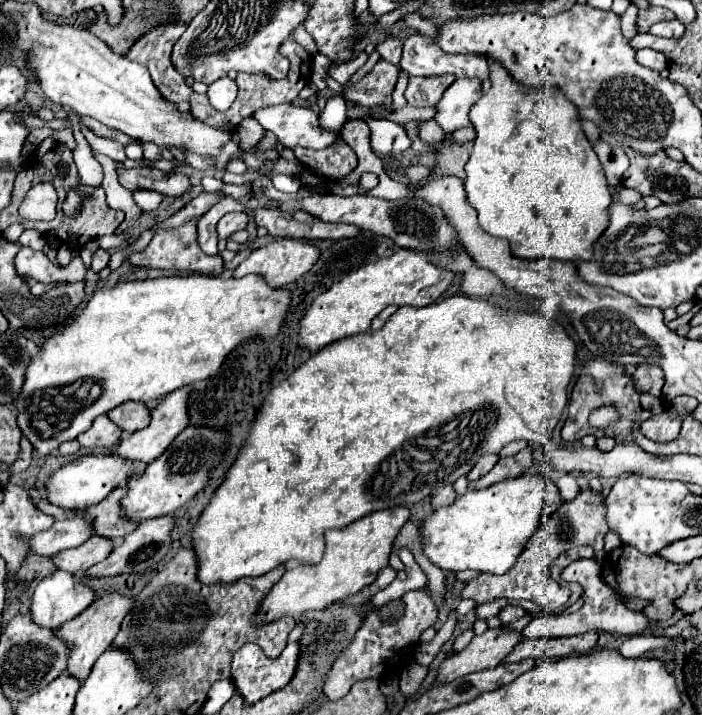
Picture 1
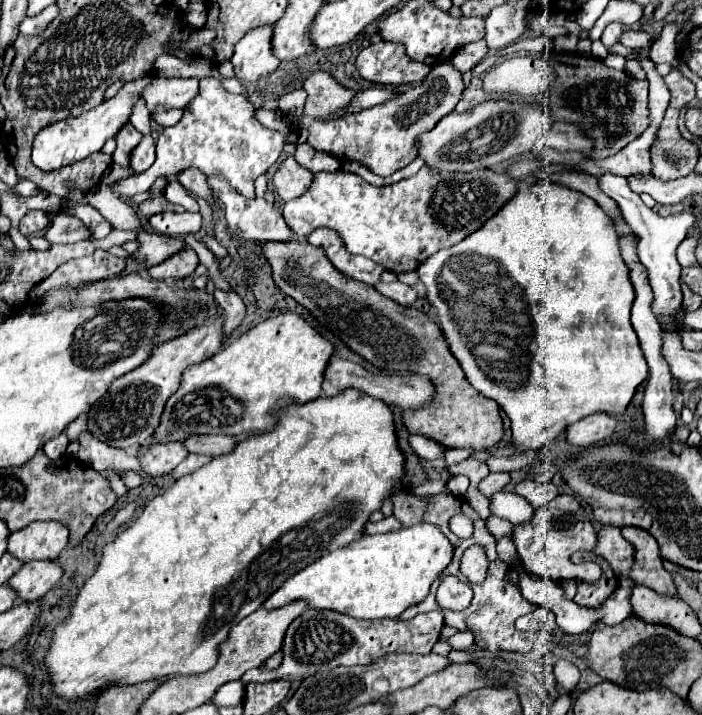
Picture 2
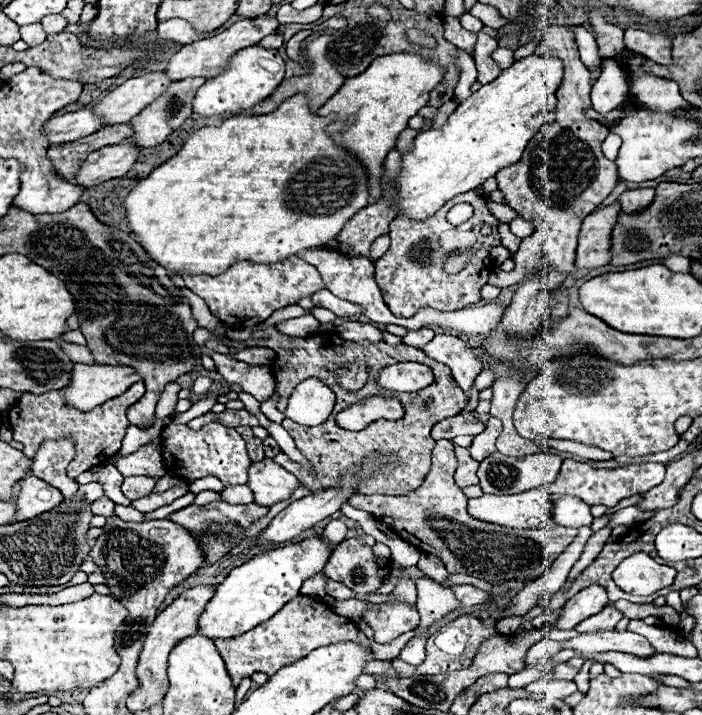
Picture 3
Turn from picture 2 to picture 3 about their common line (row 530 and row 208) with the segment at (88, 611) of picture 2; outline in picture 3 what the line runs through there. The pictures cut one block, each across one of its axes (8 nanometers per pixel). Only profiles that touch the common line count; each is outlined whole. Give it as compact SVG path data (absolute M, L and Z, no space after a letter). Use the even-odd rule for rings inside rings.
M296 94L288 100L284 100L278 110L270 112L270 114L262 114L262 116L232 116L228 120L224 120L220 126L206 126L196 130L194 134L190 134L186 138L186 142L182 144L182 150L168 162L160 164L156 170L150 172L148 178L140 180L130 194L124 198L122 206L126 210L126 222L130 226L130 230L138 236L138 244L150 254L150 258L154 258L160 266L164 266L168 270L168 276L180 274L208 274L208 276L218 276L222 274L232 262L256 262L256 264L272 264L272 262L280 262L292 254L298 254L300 250L308 250L308 248L316 248L322 246L328 240L334 240L338 230L342 230L344 222L348 222L348 218L352 218L352 214L356 214L358 210L368 206L368 182L366 182L366 172L364 168L342 148L334 146L332 138L324 132L324 128L334 120L332 116L316 116L310 114L308 110L308 98L304 94Z

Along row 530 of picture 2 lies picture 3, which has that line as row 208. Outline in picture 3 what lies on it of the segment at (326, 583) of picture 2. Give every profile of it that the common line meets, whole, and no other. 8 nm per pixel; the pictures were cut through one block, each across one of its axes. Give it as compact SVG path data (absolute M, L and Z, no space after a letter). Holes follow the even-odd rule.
M532 54L514 62L496 80L492 80L490 84L484 84L480 90L472 92L470 98L460 102L442 128L420 132L414 138L412 150L402 154L402 166L398 176L382 184L382 194L380 198L376 198L376 202L382 200L386 192L394 190L396 200L392 198L392 202L396 202L396 206L400 208L396 216L406 216L410 220L426 220L434 216L448 200L478 188L486 178L496 176L498 170L520 162L524 146L528 144L528 138L532 138L532 134L536 134L540 126L544 126L546 122L552 122L554 118L556 90L560 86L560 80L562 80L562 62L556 56Z

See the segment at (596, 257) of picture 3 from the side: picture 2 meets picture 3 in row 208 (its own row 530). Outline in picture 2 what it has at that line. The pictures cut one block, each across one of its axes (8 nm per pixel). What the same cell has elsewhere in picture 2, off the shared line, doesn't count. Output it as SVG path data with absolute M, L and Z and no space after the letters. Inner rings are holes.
M604 526L598 532L598 542L592 552L604 558L616 576L628 576L630 566L634 562L634 548L622 538L620 528Z

